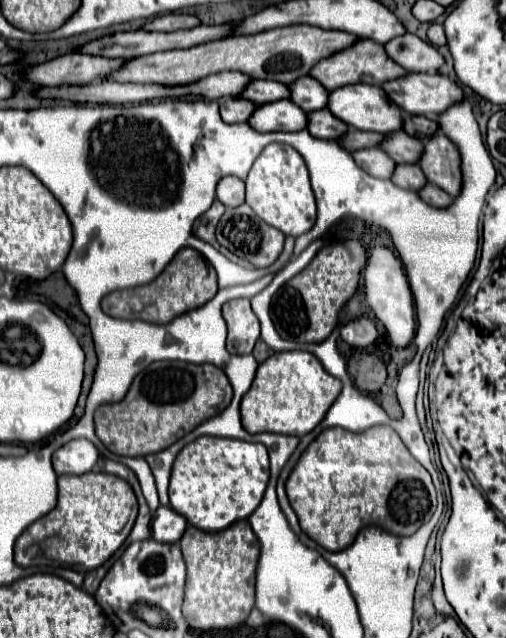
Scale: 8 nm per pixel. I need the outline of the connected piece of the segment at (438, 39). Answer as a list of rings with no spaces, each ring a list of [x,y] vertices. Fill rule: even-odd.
[[[432,23],[432,25],[430,25],[430,29],[428,29],[428,41],[430,41],[434,47],[446,45],[446,37],[444,37],[442,25],[438,25],[438,23]]]

